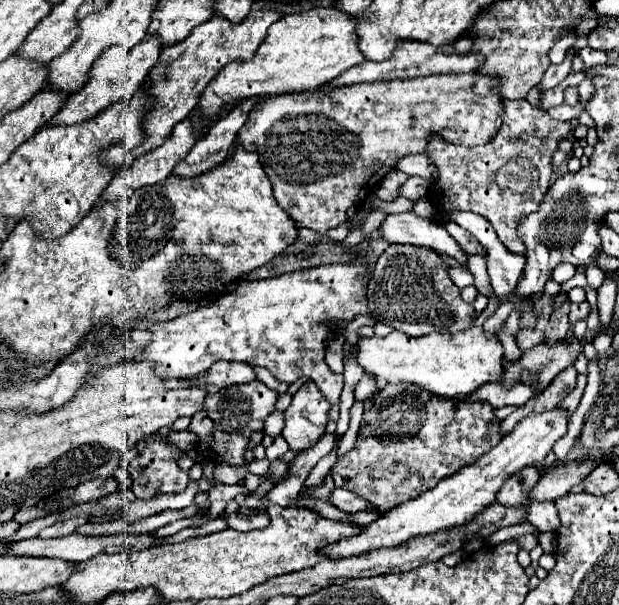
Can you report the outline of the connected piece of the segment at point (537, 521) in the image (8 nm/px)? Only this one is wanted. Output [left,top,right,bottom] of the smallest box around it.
[527,503,561,533]

